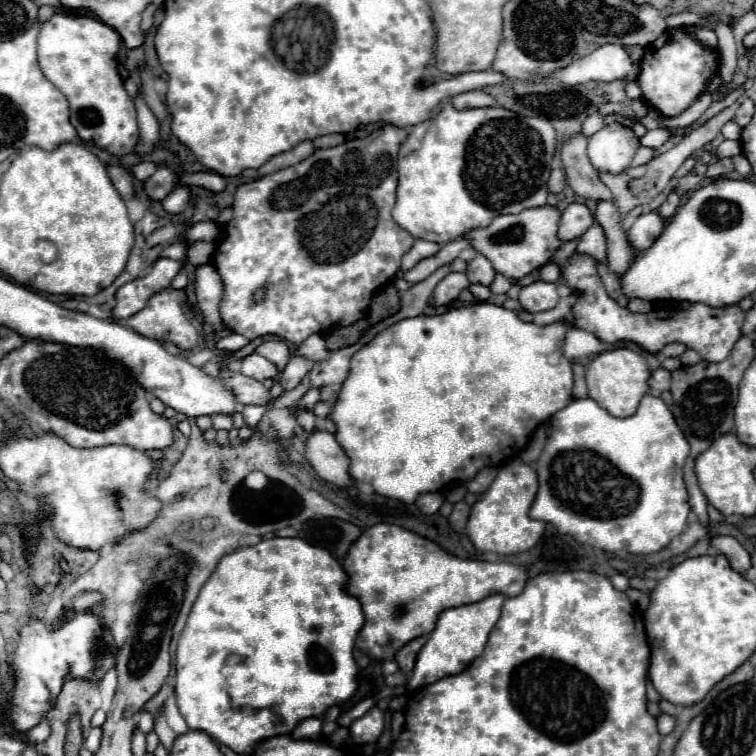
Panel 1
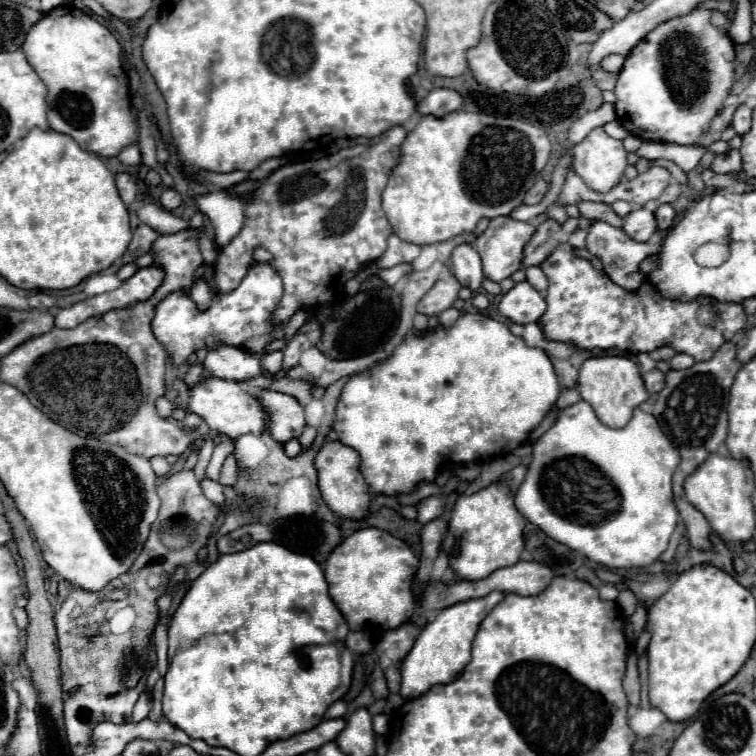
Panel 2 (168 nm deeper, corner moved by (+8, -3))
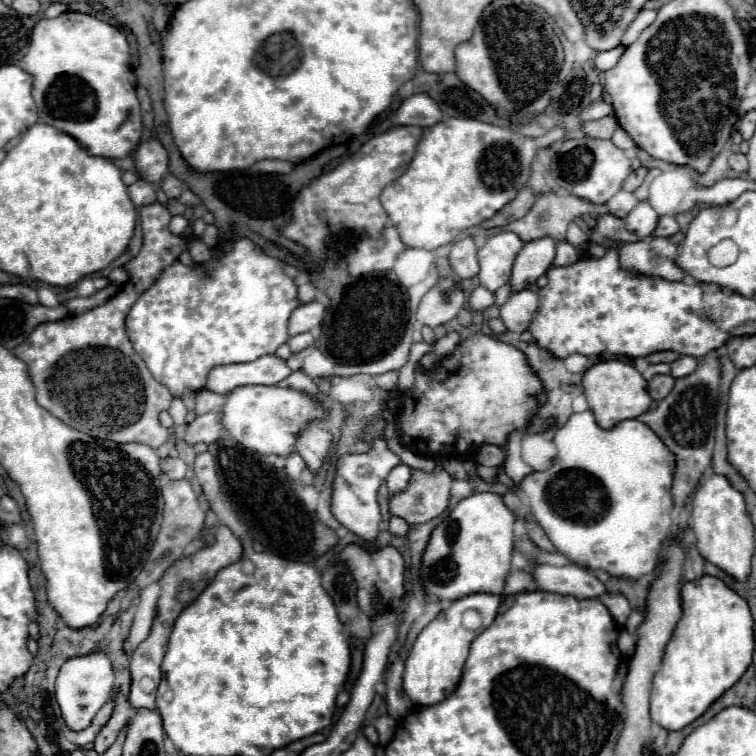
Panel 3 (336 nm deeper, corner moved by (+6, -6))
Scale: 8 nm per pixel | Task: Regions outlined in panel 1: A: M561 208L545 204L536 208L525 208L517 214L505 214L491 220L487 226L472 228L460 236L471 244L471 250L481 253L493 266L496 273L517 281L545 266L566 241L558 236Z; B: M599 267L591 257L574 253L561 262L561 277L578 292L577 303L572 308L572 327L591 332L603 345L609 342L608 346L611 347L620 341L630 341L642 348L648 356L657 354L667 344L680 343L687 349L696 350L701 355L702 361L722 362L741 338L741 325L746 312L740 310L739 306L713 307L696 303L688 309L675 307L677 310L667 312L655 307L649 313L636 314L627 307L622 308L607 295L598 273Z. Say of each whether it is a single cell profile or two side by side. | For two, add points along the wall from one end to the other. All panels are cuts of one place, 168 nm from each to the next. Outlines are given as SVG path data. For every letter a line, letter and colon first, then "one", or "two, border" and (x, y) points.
A: one
B: one

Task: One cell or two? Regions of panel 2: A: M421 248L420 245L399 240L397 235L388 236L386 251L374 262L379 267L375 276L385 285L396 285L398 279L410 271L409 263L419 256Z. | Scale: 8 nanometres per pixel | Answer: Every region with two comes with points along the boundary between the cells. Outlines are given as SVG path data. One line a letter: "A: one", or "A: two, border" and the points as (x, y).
A: two, border (408, 264), (400, 263), (382, 269), (379, 268)

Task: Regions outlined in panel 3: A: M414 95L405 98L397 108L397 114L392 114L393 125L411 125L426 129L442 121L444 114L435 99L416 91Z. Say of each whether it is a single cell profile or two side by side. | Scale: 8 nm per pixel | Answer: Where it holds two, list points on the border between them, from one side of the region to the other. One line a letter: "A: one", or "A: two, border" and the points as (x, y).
A: one

